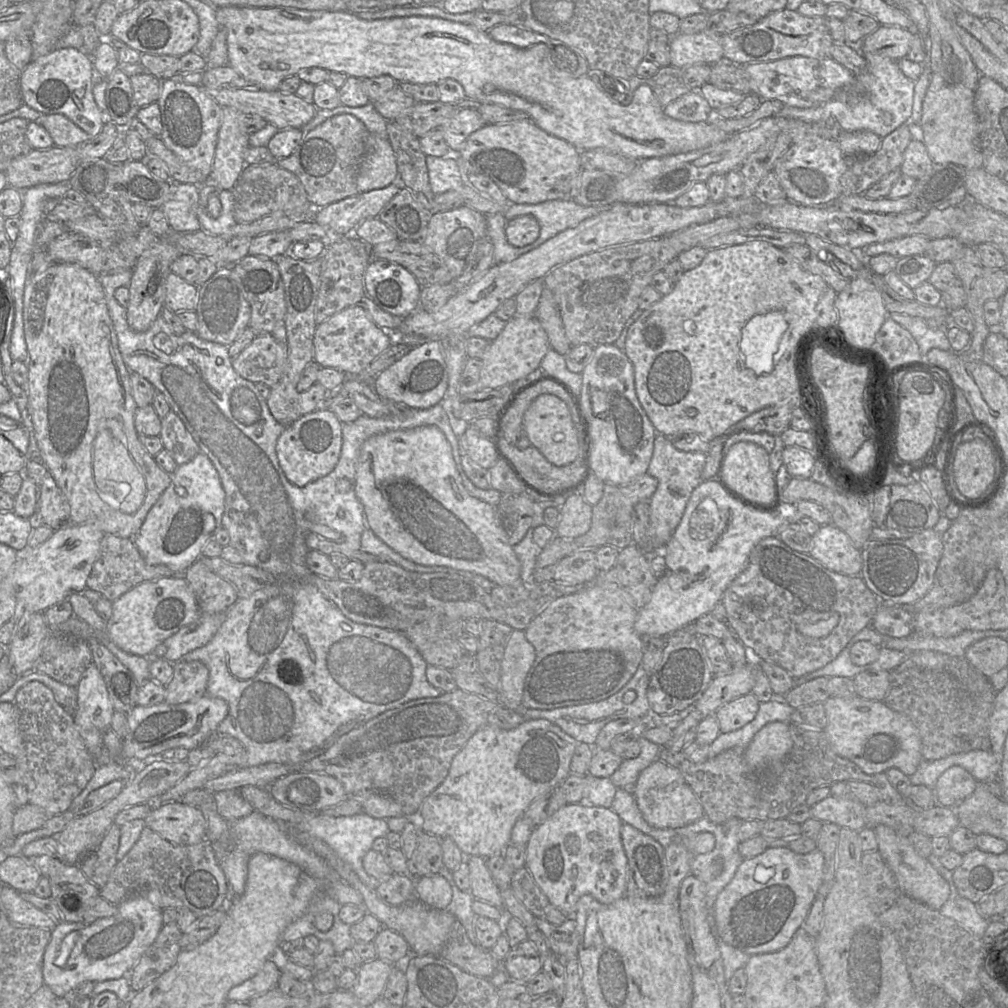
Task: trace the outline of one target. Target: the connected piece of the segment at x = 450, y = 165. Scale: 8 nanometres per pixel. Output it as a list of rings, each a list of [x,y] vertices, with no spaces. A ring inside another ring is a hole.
[[[427,156],[426,164],[430,186],[435,195],[456,190],[464,185],[462,169],[457,160]]]

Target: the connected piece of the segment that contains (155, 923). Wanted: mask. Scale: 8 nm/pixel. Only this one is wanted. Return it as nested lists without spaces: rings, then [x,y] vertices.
[[[141,895],[124,900],[117,912],[110,917],[98,919],[93,923],[58,922],[51,930],[51,939],[43,955],[43,981],[59,997],[73,995],[74,989],[83,982],[101,982],[126,977],[141,956],[154,944],[164,925],[163,909]]]

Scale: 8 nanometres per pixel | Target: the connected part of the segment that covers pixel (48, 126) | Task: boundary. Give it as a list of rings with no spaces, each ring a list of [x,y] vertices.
[[[59,114],[42,115],[36,123],[49,132],[54,146],[77,147],[91,138],[74,122]]]

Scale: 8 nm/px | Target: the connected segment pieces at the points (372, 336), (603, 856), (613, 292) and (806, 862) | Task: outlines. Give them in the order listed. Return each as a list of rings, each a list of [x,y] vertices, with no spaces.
[[[359,305],[351,306],[330,316],[316,327],[314,359],[320,367],[330,367],[346,375],[357,375],[392,344],[392,333],[378,326]]]
[[[568,804],[537,826],[526,843],[525,867],[549,901],[568,917],[574,917],[577,903],[583,895],[592,896],[604,905],[626,897],[629,867],[621,840],[620,817],[607,807]]]
[[[661,237],[608,247],[550,271],[542,284],[554,293],[572,346],[615,344],[623,349],[626,328],[639,310],[641,293],[657,272],[686,249],[688,247],[677,240]]]
[[[770,847],[762,854],[744,859],[730,883],[714,904],[714,935],[749,955],[768,954],[786,947],[802,927],[824,881],[825,858],[819,850],[798,854],[787,847]]]

